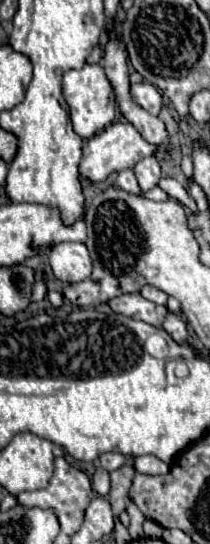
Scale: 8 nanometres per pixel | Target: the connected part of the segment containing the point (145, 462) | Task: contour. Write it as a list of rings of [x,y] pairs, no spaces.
[[[139,456],[133,460],[133,466],[141,474],[165,474],[165,472],[169,472],[169,464],[157,460],[155,456]]]

